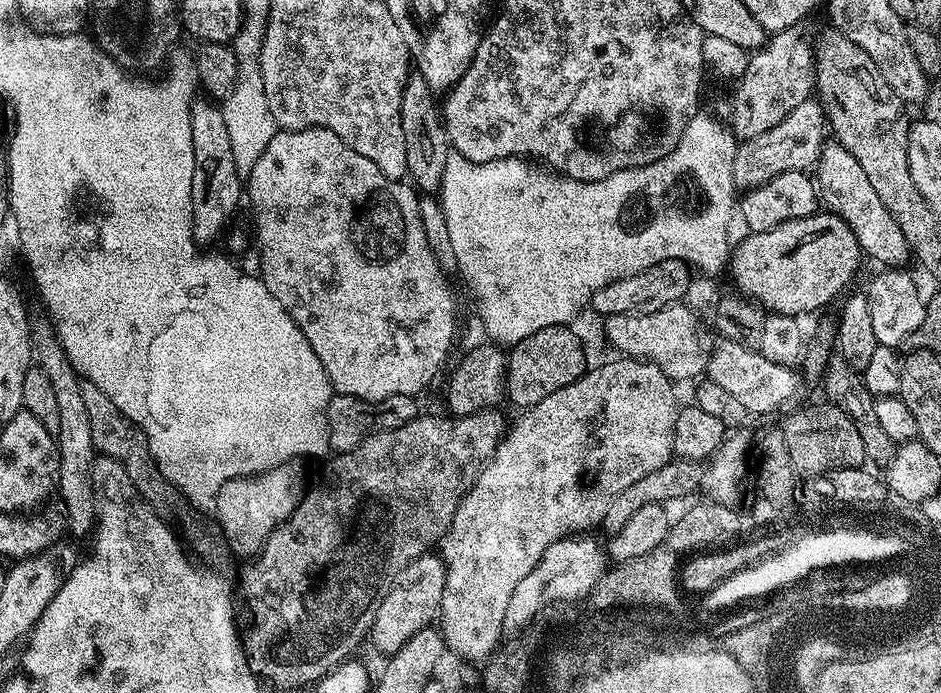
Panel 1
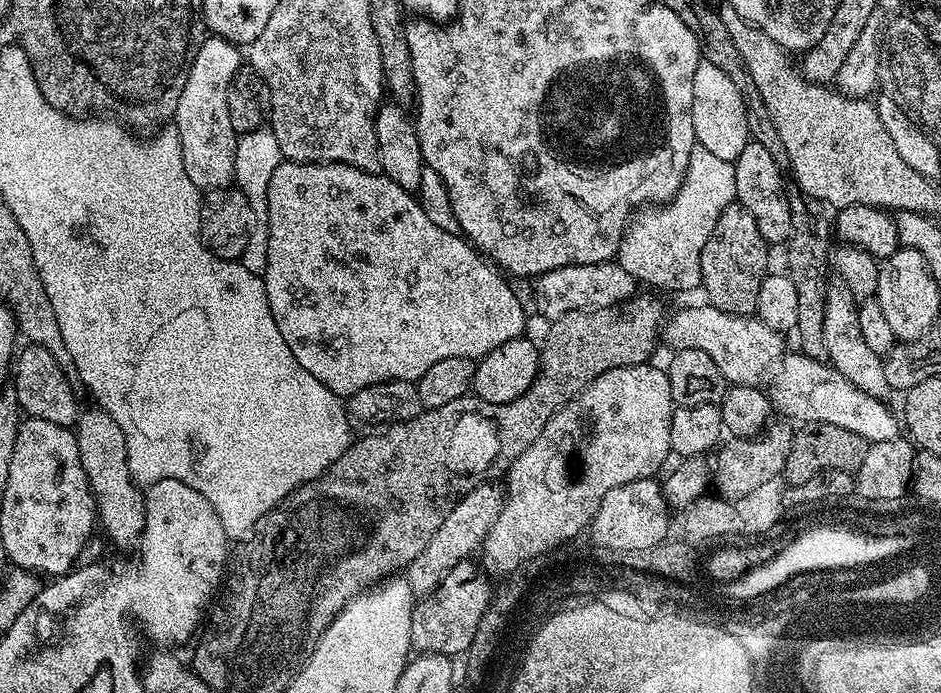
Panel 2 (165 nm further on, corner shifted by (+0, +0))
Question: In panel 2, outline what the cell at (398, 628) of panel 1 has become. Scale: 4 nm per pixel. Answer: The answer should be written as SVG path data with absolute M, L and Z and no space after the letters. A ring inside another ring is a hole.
M492 482L480 484L474 490L470 490L470 494L462 497L452 507L450 514L446 514L446 522L438 526L438 532L434 534L434 538L430 538L426 550L422 550L422 554L418 554L418 558L414 558L414 562L408 564L406 579L413 597L429 596L440 585L444 575L454 570L454 566L458 566L458 562L475 557L481 551L486 534L504 505L505 493L501 489L499 492L496 487L497 485Z

